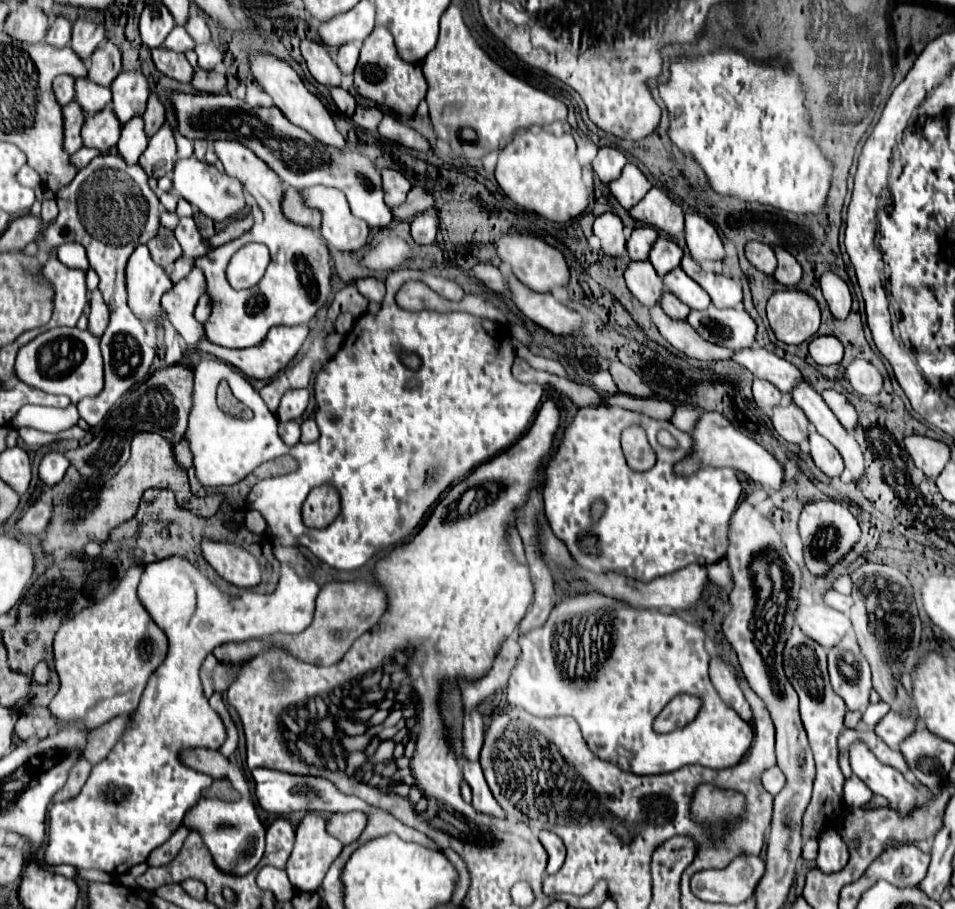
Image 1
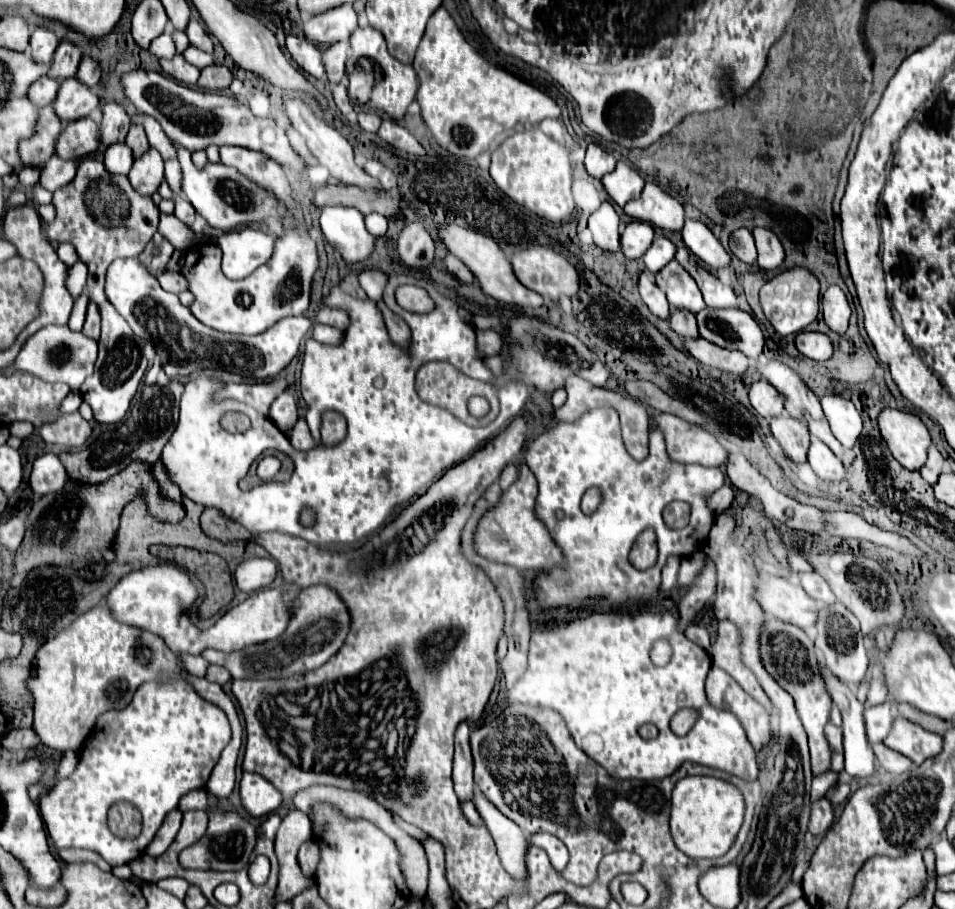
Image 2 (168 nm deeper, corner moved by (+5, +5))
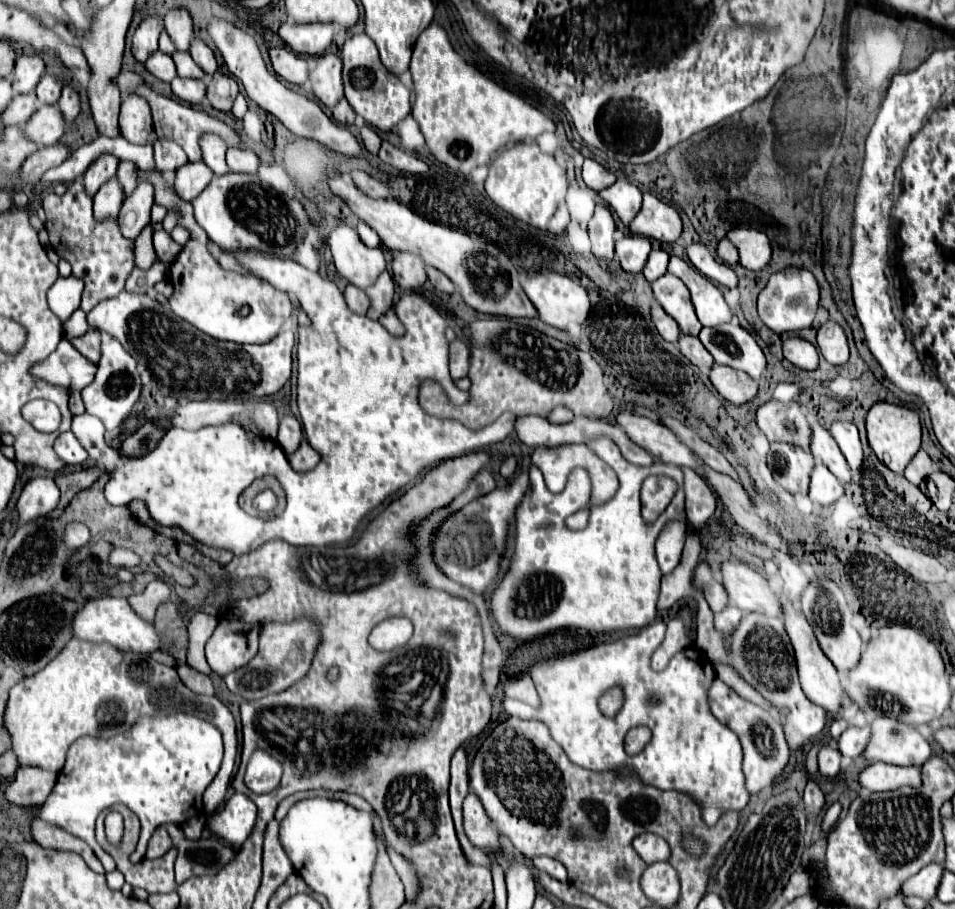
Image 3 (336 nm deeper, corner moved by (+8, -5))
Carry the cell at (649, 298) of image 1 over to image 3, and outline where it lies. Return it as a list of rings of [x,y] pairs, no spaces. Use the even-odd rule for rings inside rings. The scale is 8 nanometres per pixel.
[[[655,304],[655,306],[651,308],[651,320],[653,320],[653,324],[657,326],[659,334],[661,334],[667,342],[677,344],[677,340],[679,340],[679,336],[681,336],[681,328],[677,326],[677,322],[675,322],[659,304]]]

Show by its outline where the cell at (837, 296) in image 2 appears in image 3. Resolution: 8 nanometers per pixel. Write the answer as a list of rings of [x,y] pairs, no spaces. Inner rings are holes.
[[[827,322],[825,326],[821,326],[821,330],[817,332],[817,346],[823,358],[833,366],[841,366],[849,360],[847,336],[843,328],[837,326],[835,322]]]

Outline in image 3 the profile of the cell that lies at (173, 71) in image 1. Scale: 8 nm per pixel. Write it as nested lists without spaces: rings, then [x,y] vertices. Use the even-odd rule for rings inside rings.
[[[175,78],[171,82],[173,94],[189,104],[201,104],[207,92],[207,82],[205,80],[185,80],[185,78]]]

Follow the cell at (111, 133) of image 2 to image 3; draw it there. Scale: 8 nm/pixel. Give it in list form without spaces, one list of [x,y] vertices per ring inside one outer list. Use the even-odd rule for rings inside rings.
[[[101,156],[89,170],[87,174],[83,176],[83,184],[87,188],[87,196],[95,196],[95,192],[115,176],[117,172],[117,164],[119,160],[115,156]]]

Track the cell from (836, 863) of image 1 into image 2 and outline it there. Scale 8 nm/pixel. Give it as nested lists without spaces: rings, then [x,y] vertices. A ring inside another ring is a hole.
[[[822,798],[822,800],[818,800],[818,802],[812,804],[812,816],[810,816],[808,830],[814,836],[824,836],[830,830],[832,820],[834,820],[832,806],[830,806],[830,802],[826,798]]]

